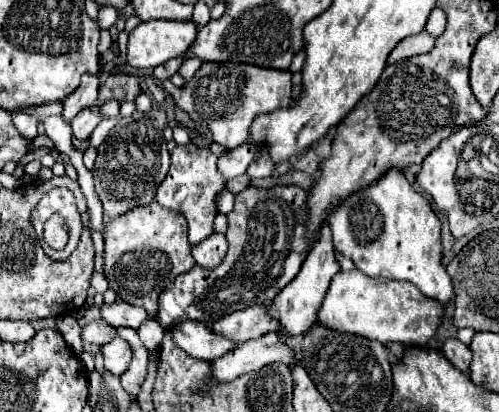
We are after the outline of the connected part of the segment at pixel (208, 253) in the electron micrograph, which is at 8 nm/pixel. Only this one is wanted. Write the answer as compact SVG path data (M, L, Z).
M212 232L210 238L206 238L206 242L198 244L198 246L192 246L192 256L200 266L214 268L214 266L218 266L222 262L226 250L228 250L226 236Z

